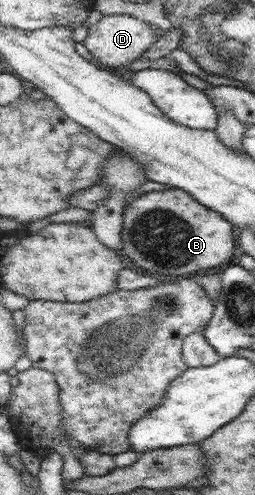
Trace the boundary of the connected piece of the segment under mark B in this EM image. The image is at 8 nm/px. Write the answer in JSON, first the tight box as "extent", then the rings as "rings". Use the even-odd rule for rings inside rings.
{"extent":[124,188,235,280],"rings":[[[180,188],[152,191],[135,199],[124,215],[125,256],[133,266],[169,280],[227,263],[235,251],[231,222]]]}

